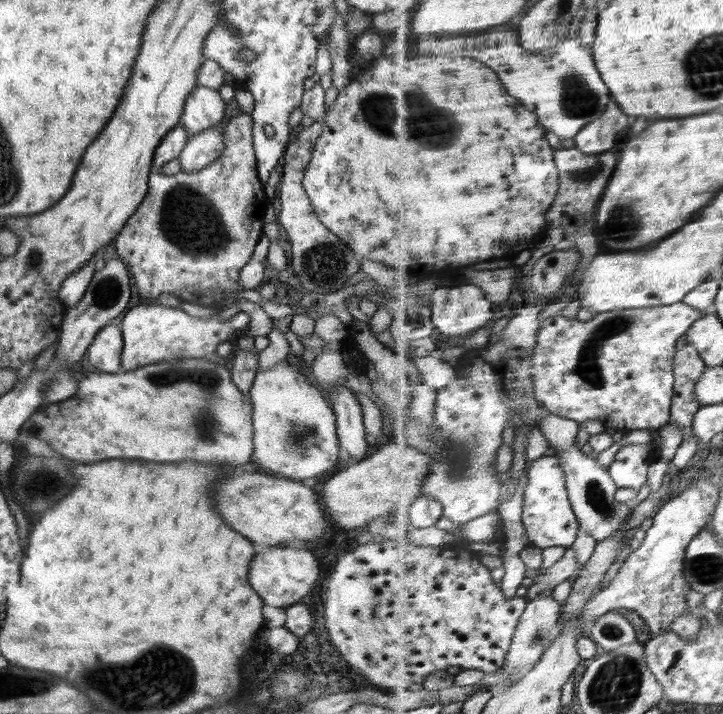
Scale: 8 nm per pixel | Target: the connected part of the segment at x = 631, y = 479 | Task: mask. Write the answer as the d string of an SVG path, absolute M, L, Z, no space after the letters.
M629 444L618 450L608 470L619 488L634 488L640 492L640 489L644 488L644 484L648 483L648 470L654 459L647 444Z

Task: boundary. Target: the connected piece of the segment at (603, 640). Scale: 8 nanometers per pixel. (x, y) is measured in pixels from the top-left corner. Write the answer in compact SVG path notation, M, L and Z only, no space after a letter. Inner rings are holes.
M616 611L600 618L595 625L589 628L589 634L606 650L606 653L627 644L634 644L638 640L636 628L630 624L628 618Z

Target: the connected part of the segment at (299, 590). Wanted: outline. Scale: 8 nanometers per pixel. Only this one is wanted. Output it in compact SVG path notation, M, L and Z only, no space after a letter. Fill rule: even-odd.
M303 545L257 547L254 560L250 563L248 578L264 604L286 609L302 602L300 598L310 594L314 583L320 578L320 566L312 552Z

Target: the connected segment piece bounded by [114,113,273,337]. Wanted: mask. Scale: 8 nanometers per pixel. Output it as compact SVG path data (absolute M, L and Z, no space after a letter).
M246 113L232 118L232 120L228 122L226 128L224 128L223 149L222 152L220 152L219 157L206 166L206 168L203 168L198 172L186 173L180 171L175 175L168 175L158 172L157 169L153 169L148 177L147 193L144 200L140 203L140 206L138 206L136 212L134 212L134 214L132 214L126 221L123 229L116 235L116 241L114 242L120 260L130 267L129 274L132 274L134 284L138 287L140 296L144 296L144 298L158 298L160 294L168 292L168 294L174 294L174 296L178 296L178 298L182 298L182 300L186 300L186 302L191 302L192 304L199 304L200 306L206 307L217 307L219 308L219 318L221 318L222 322L226 322L237 312L245 312L250 317L250 320L244 328L239 330L239 332L241 335L252 337L267 336L273 328L273 320L268 317L268 314L262 307L260 307L260 304L257 305L255 302L236 300L237 296L243 291L243 286L240 286L239 283L240 269L250 262L255 246L263 235L263 226L265 225L263 218L269 203L268 197L265 194L264 185L259 181L257 160L253 145L253 124L254 122L251 115Z

